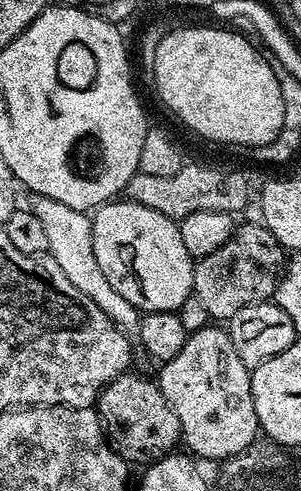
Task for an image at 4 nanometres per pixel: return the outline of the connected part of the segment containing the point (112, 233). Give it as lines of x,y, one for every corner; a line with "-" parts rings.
115,199
98,206
92,213
92,247
96,251
96,263
100,263
100,271
104,271
108,283
112,283
112,287
142,313
176,311
184,299
193,294
196,261
190,256
188,247
184,247
184,239
180,239
178,221
160,215
160,211
152,211
152,207
144,207
129,199

